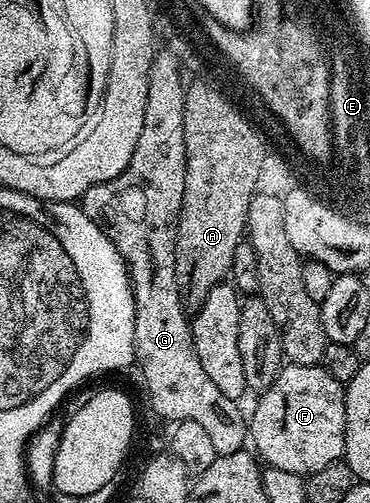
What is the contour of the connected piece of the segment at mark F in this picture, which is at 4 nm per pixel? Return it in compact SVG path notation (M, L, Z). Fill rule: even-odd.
M283 365L273 384L257 398L254 415L248 418L248 438L267 467L305 476L345 455L346 391L321 365Z

